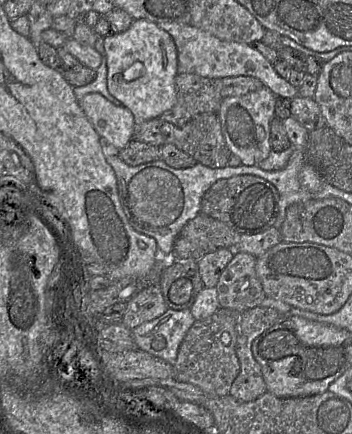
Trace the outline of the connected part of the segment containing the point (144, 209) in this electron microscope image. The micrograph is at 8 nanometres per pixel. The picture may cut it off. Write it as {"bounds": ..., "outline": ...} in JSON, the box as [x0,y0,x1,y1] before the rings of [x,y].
{"bounds":[106,147,294,262],"outline":[[[107,147],[106,161],[115,172],[118,193],[123,211],[129,224],[138,232],[153,237],[157,242],[156,262],[166,262],[174,258],[173,244],[176,236],[184,225],[201,213],[201,201],[205,192],[217,180],[242,174],[260,174],[263,170],[280,170],[288,163],[294,147],[283,151],[271,149],[268,157],[258,166],[225,166],[211,168],[201,163],[177,169],[167,165],[162,159],[130,166],[122,161],[119,151]]]}

